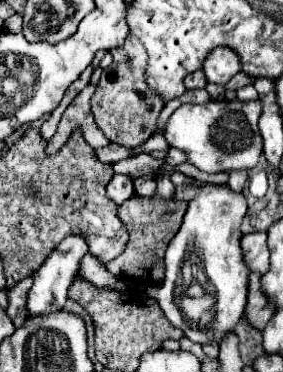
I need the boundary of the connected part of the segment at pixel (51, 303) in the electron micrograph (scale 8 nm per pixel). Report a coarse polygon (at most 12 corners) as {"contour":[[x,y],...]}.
{"contour":[[70,235],[30,277],[32,317],[60,311],[88,253]]}

